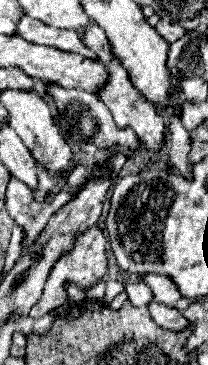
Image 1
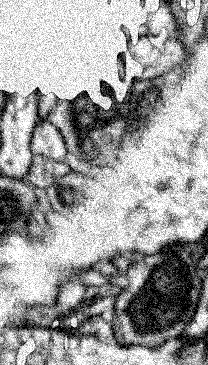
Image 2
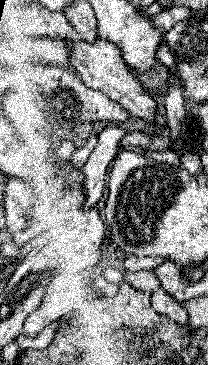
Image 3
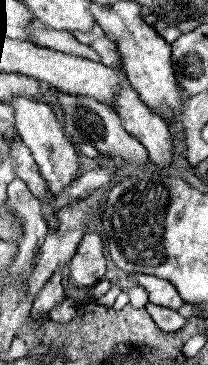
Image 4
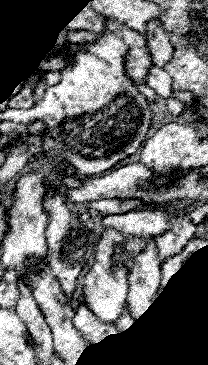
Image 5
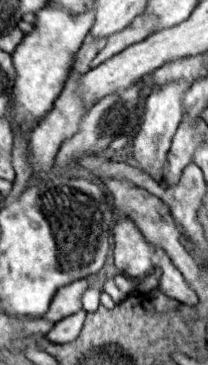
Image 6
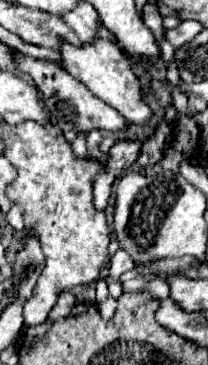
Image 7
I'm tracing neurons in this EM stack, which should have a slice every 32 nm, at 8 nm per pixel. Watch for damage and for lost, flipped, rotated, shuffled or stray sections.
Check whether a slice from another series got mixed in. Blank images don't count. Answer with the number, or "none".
2

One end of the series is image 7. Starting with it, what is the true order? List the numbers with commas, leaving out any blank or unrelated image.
7, 3, 5, 1, 6, 4

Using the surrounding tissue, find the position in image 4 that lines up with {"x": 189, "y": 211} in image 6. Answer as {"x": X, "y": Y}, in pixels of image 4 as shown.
{"x": 29, "y": 225}

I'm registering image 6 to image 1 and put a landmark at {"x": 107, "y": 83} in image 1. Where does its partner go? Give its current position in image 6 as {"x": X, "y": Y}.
{"x": 86, "y": 89}

